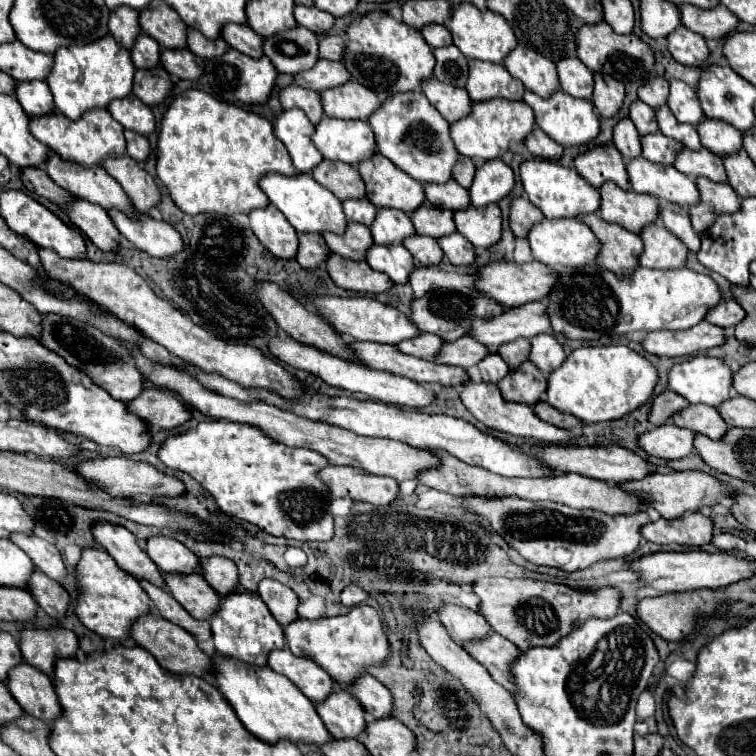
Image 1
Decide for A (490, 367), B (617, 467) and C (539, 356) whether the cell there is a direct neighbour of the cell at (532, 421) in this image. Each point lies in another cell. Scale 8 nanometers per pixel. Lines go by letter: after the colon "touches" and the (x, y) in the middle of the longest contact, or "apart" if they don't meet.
A: touches (490, 382)
B: touches (558, 444)
C: apart

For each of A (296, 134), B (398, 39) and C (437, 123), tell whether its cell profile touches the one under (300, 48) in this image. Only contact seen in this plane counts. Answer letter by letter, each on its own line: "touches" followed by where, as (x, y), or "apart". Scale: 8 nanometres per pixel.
A: apart
B: apart
C: apart

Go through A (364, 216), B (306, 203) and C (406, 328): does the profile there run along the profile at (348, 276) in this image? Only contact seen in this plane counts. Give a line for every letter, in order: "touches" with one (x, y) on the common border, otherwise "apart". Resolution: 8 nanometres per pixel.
A: apart
B: apart
C: touches (363, 295)

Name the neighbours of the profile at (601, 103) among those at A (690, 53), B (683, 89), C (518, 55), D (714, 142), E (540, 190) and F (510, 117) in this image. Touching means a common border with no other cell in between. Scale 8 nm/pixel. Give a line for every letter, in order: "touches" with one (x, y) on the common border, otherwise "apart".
A: apart
B: apart
C: apart
D: apart
E: apart
F: apart

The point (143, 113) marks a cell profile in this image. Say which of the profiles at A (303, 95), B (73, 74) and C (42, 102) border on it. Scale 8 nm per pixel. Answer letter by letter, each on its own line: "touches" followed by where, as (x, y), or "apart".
A: apart
B: touches (118, 98)
C: apart

